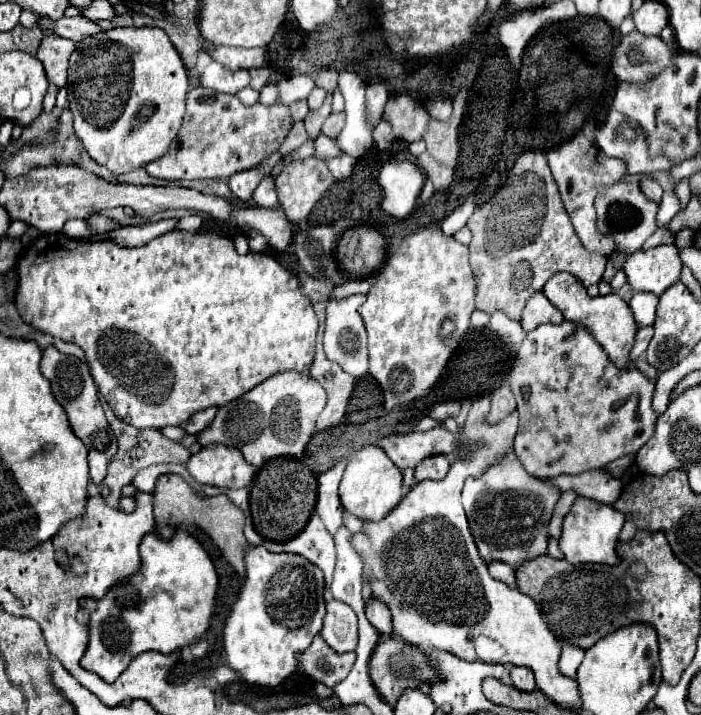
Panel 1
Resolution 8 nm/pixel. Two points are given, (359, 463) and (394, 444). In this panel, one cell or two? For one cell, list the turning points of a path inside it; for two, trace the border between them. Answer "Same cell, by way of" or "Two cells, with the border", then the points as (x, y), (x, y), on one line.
Two cells, with the border (375, 442), (377, 446), (387, 451), (387, 456), (390, 456), (390, 459), (403, 470)

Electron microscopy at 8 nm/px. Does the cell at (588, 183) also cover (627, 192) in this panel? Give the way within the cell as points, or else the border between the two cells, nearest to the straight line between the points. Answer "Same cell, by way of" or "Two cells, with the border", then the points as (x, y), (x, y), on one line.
Two cells, with the border (616, 247), (615, 241), (611, 237), (597, 230), (597, 213), (594, 207), (594, 199), (605, 186), (618, 184), (622, 181)

